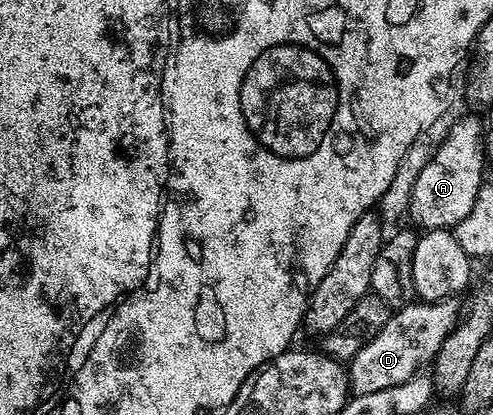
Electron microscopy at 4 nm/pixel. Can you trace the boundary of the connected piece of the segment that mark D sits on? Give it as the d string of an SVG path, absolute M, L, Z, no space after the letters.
M458 297L442 298L439 302L425 302L415 300L412 306L403 306L394 311L385 324L371 338L364 341L362 348L358 350L352 358L349 359L349 386L355 394L364 394L365 392L377 392L381 388L393 388L397 384L405 384L409 379L414 378L416 374L424 369L423 365L430 363L439 355L440 348L445 344L445 340L450 334L454 333L455 327L461 321L459 314Z

